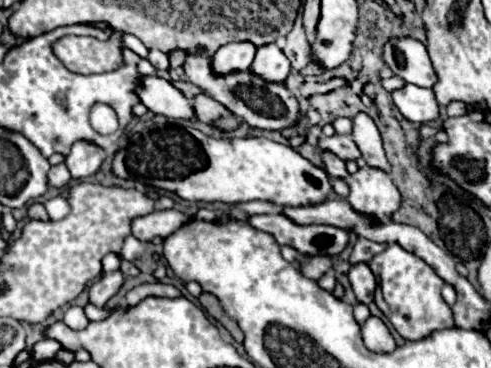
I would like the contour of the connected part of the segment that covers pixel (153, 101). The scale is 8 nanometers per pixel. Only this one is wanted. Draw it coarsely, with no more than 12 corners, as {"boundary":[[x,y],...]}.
{"boundary":[[159,76],[135,94],[155,114],[193,120],[191,100]]}

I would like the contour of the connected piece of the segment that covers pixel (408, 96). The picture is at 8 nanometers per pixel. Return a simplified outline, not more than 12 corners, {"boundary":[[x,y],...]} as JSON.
{"boundary":[[405,84],[391,92],[399,112],[417,124],[439,116],[431,88]]}

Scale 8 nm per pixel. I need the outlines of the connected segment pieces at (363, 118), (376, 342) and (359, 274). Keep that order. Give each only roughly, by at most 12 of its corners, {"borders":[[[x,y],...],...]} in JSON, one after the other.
{"borders":[[[367,116],[353,118],[353,140],[369,166],[389,172],[381,134]],[[369,316],[363,324],[363,342],[373,352],[397,348],[385,322]],[[369,264],[351,266],[349,282],[359,302],[373,300],[377,282]]]}

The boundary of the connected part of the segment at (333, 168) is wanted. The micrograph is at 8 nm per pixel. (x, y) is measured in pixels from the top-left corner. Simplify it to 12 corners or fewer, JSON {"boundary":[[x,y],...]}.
{"boundary":[[321,150],[325,170],[331,178],[347,178],[345,162],[333,152]]}

